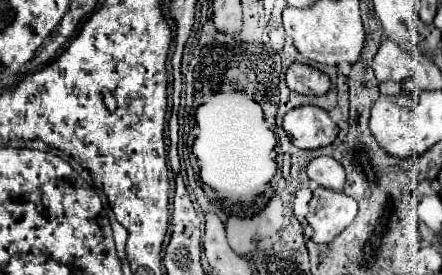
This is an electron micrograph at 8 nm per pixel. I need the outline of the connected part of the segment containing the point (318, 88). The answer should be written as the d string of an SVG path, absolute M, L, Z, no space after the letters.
M303 63L289 65L285 73L285 81L291 91L301 93L301 95L323 95L331 89L329 77L325 73Z

